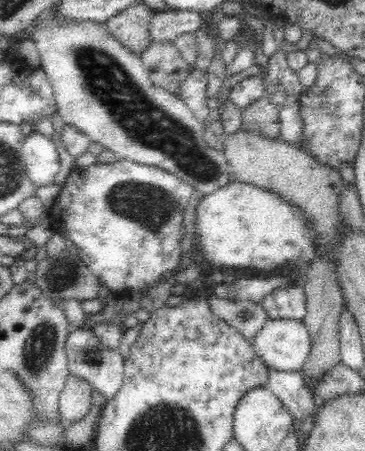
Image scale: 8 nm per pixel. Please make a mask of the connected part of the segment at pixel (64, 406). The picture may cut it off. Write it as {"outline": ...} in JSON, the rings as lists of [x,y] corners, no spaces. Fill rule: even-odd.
{"outline":[[[69,373],[59,394],[59,415],[64,424],[68,426],[88,414],[92,391],[88,381]]]}

